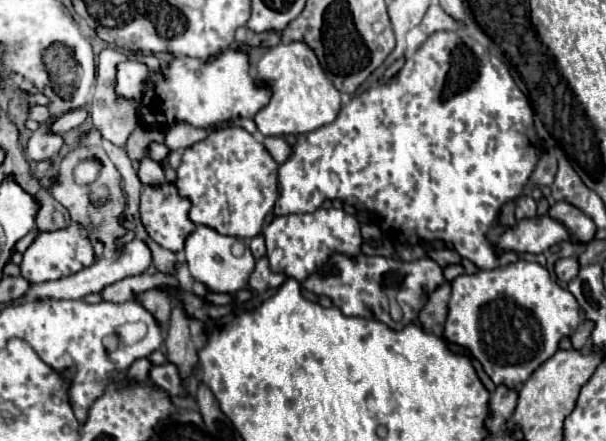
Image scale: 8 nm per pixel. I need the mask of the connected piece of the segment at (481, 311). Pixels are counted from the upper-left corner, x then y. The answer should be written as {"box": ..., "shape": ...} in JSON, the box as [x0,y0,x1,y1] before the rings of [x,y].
{"box":[444,261,580,389],"shape":[[[516,261],[496,269],[478,271],[474,275],[460,275],[452,281],[444,339],[468,349],[482,363],[484,371],[496,385],[516,389],[518,383],[524,383],[542,363],[546,363],[558,351],[560,339],[570,337],[580,323],[580,305],[574,301],[574,295],[570,291],[566,291],[552,279],[548,269],[538,263]]]}

